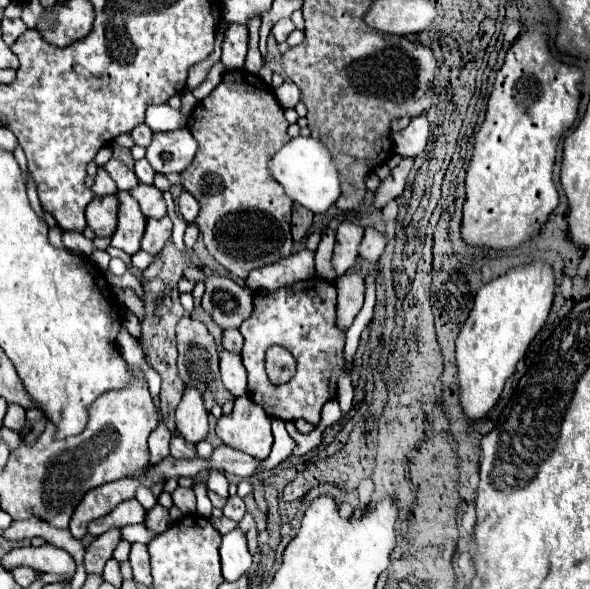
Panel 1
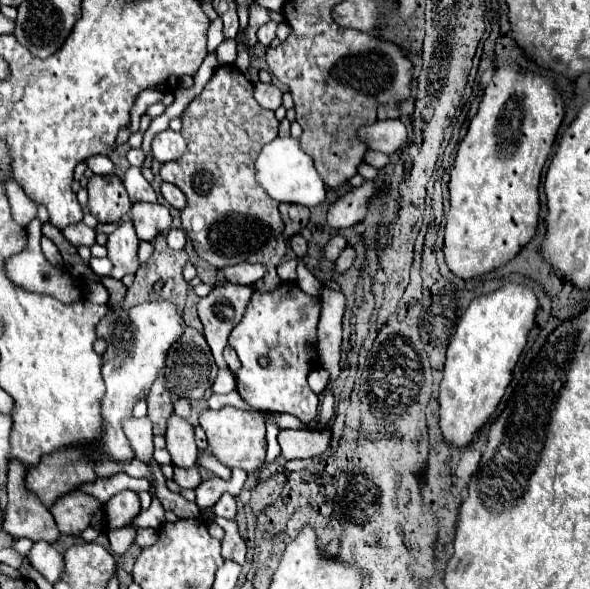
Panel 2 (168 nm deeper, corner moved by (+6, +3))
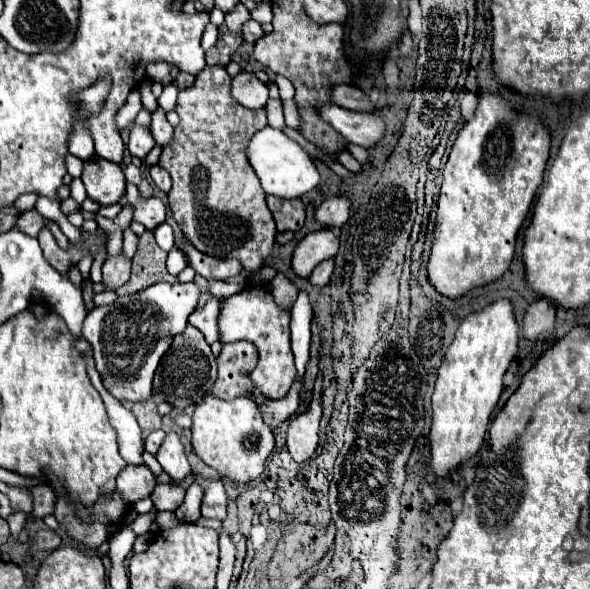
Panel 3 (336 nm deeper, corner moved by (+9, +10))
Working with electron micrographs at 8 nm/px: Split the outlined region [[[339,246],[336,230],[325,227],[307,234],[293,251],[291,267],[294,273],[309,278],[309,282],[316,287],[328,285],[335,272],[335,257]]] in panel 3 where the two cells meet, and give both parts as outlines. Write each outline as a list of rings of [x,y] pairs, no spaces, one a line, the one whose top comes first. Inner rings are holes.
[[[325,227],[307,234],[293,251],[292,269],[297,276],[309,278],[320,262],[335,259],[339,252],[338,232]]]
[[[335,259],[324,260],[316,266],[316,269],[309,275],[309,282],[314,286],[323,287],[330,283],[335,272]]]

